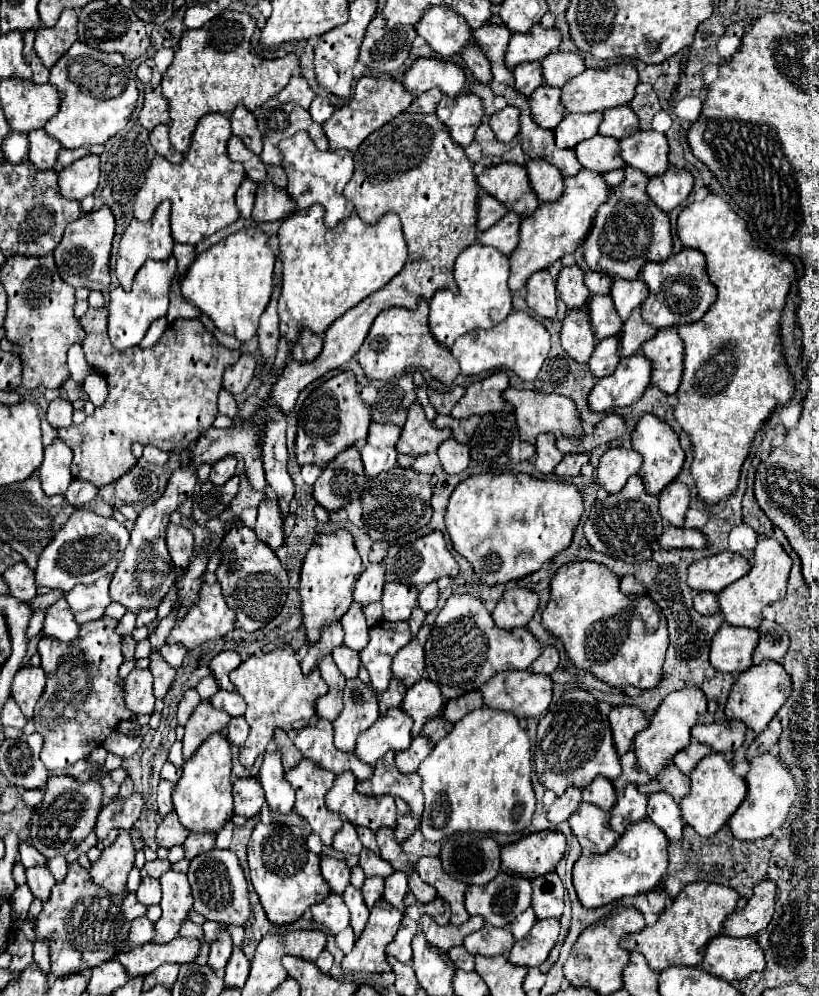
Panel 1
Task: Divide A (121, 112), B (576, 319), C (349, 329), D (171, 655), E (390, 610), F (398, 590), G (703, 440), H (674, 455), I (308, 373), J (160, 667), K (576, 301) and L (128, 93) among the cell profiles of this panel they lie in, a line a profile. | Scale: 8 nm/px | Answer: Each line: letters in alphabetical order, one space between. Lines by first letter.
A L
B
C I
D
E F
G
H
J
K

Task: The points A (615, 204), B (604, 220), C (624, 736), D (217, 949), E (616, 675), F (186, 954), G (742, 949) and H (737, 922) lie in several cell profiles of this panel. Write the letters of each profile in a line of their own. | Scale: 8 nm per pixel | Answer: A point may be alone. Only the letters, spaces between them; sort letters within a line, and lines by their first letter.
A B
C
D
E
F
G
H

